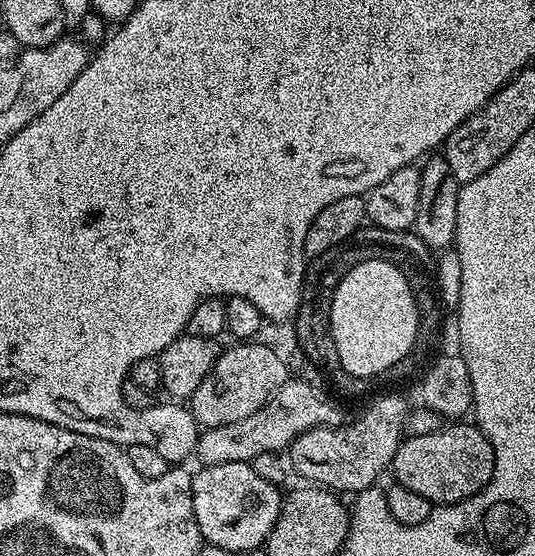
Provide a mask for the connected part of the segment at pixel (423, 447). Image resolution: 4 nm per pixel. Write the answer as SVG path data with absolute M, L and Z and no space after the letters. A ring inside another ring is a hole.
M449 422L435 430L435 434L406 435L397 447L391 473L396 483L407 486L407 490L415 490L415 494L423 494L423 498L440 506L466 500L483 490L494 466L495 454L491 450L491 442L476 423Z

